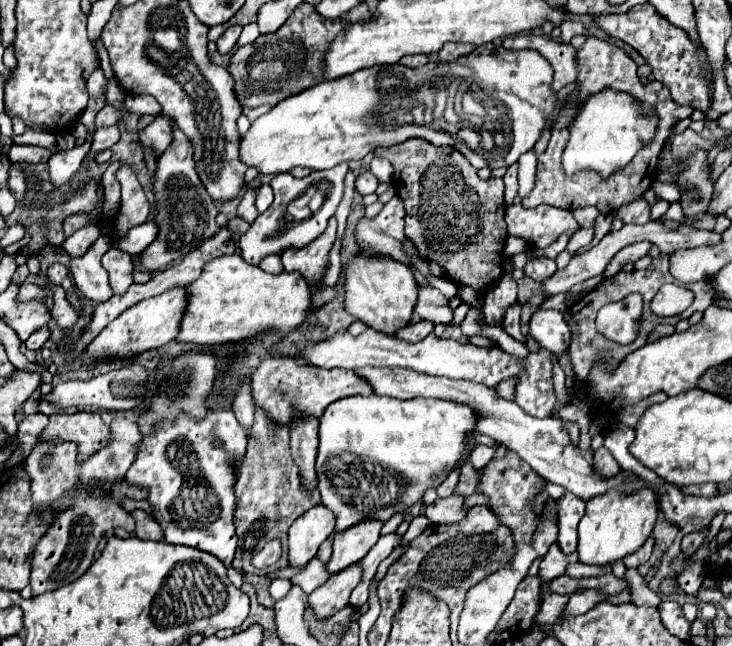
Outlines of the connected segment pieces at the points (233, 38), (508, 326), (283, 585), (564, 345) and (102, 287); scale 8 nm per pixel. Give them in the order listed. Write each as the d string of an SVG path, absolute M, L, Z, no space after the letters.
M230 26L230 28L220 36L220 40L216 40L218 52L220 52L220 54L228 54L228 52L236 46L240 32L242 32L242 26Z
M516 302L506 311L502 327L515 340L525 343L526 336L521 333L520 315L521 305Z
M272 580L270 582L270 594L272 594L274 600L284 598L288 594L288 590L290 590L290 582L288 580Z
M540 308L530 320L530 336L540 342L542 348L554 356L562 356L570 346L570 328L564 322L562 312Z
M100 236L84 256L72 258L72 262L70 262L70 272L72 272L74 284L78 288L82 288L80 294L96 304L110 300L114 294L108 284L108 274L100 264L100 258L104 256L104 252L110 246L112 244L108 242L108 238Z

